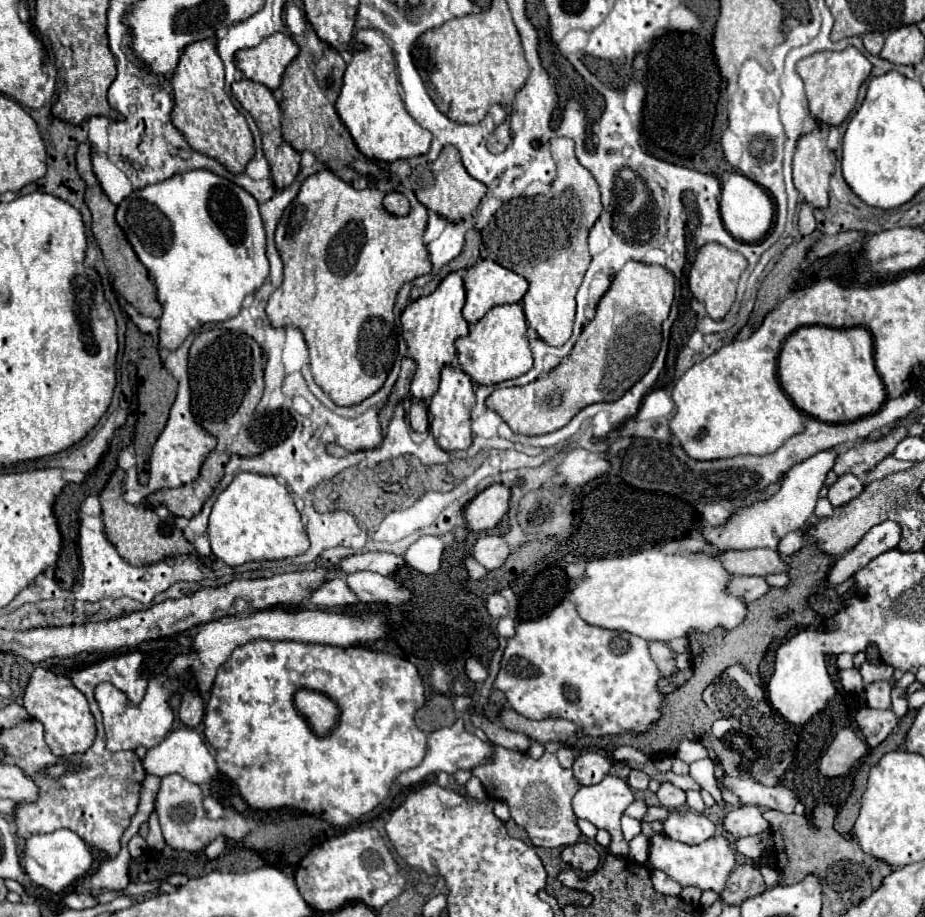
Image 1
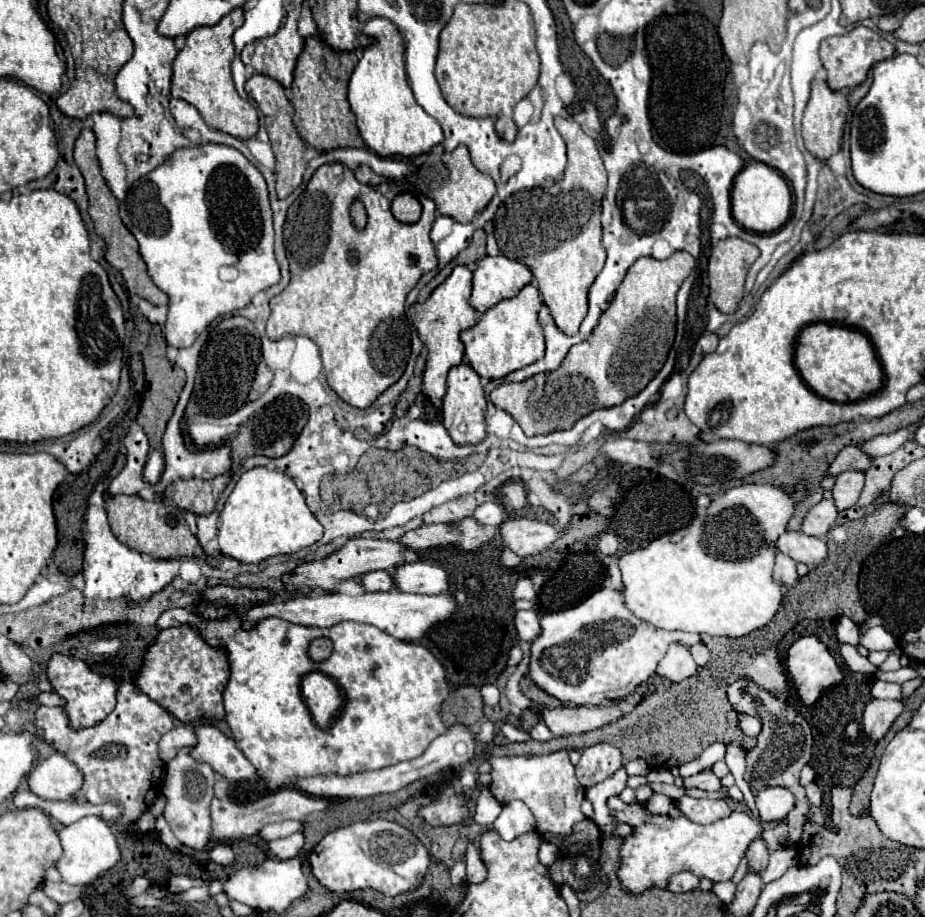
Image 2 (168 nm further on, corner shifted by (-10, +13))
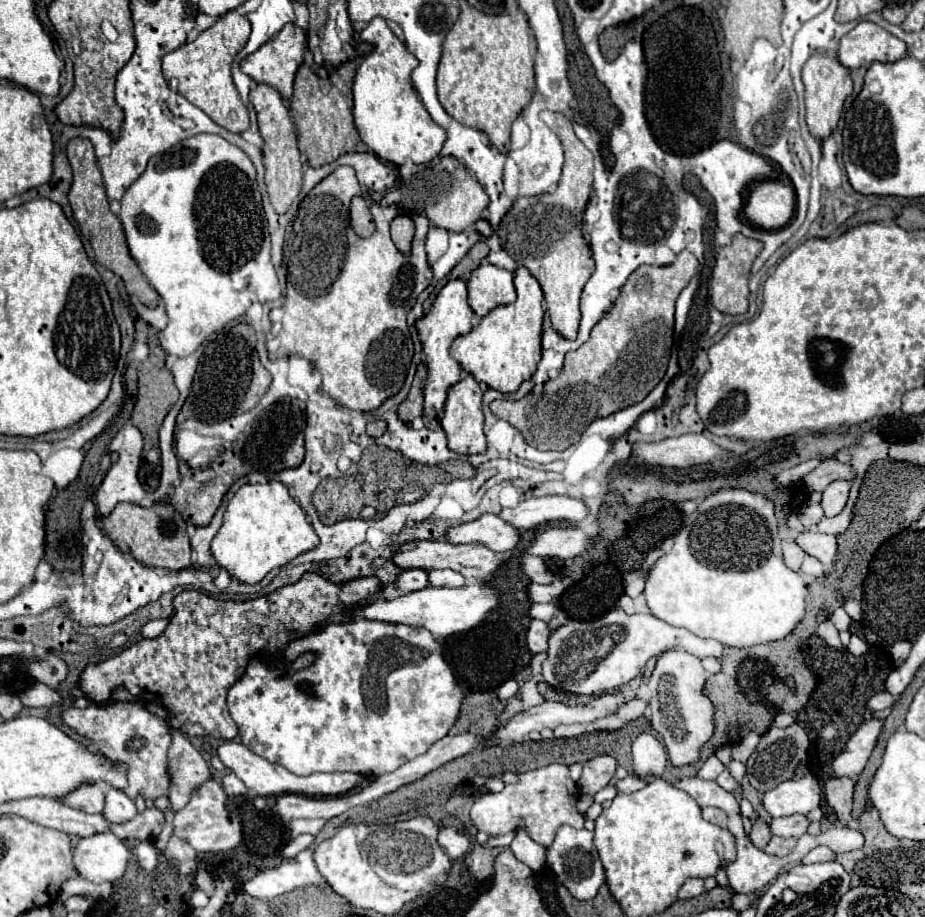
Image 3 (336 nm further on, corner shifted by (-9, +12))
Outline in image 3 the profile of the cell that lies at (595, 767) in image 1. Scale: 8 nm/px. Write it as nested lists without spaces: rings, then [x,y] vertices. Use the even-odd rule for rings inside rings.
[[[596,756],[588,762],[584,762],[582,776],[578,780],[580,792],[584,794],[596,794],[600,792],[614,776],[616,772],[616,760],[612,756]]]

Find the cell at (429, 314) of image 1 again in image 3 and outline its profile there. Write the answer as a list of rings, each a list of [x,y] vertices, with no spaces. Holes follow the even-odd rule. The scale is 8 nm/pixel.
[[[456,278],[450,280],[436,296],[430,312],[426,316],[422,316],[420,320],[416,320],[416,330],[426,354],[426,366],[428,366],[428,378],[426,378],[426,386],[424,386],[424,414],[430,418],[438,418],[438,414],[444,408],[446,402],[446,392],[452,384],[456,384],[462,378],[462,368],[460,364],[450,356],[450,344],[456,336],[460,334],[468,334],[472,330],[472,308],[466,302],[466,282]]]

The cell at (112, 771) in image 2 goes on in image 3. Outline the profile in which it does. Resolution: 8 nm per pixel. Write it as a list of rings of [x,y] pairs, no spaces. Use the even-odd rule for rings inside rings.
[[[118,700],[108,708],[68,708],[62,712],[62,724],[72,728],[78,736],[84,736],[92,744],[96,744],[98,754],[102,754],[106,760],[128,766],[128,786],[122,792],[130,800],[136,800],[138,796],[154,800],[168,794],[170,778],[166,774],[166,750],[172,744],[172,728],[164,718],[152,714],[142,702]]]

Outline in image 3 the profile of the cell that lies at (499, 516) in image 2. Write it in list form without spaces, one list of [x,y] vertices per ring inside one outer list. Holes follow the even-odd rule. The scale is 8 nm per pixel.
[[[544,496],[544,498],[524,500],[516,508],[502,508],[498,518],[502,518],[506,524],[518,530],[528,530],[554,520],[580,522],[586,514],[588,514],[586,506],[576,498]]]

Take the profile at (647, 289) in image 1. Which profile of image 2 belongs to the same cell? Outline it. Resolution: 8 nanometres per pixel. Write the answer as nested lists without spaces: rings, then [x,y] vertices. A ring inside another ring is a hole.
[[[675,251],[669,259],[657,261],[653,257],[641,257],[637,259],[623,283],[619,285],[615,299],[607,307],[607,311],[601,315],[595,331],[589,335],[585,343],[579,343],[571,347],[559,369],[545,375],[545,393],[541,399],[531,399],[531,379],[523,383],[503,383],[497,389],[491,391],[489,399],[495,407],[507,411],[523,429],[527,437],[533,435],[545,435],[561,429],[571,429],[581,417],[589,415],[591,411],[599,407],[615,407],[623,403],[623,399],[629,399],[631,395],[637,395],[647,387],[647,383],[659,373],[659,367],[667,361],[667,353],[675,339],[675,295],[681,287],[681,283],[687,279],[695,265],[695,259],[687,251]]]

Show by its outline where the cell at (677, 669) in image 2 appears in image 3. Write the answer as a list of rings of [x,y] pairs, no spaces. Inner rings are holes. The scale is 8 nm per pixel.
[[[668,650],[656,660],[656,666],[648,678],[648,688],[652,690],[650,722],[664,736],[664,744],[674,766],[692,764],[698,760],[702,744],[706,744],[712,736],[714,706],[702,694],[706,676],[708,674],[696,656],[684,650]]]

